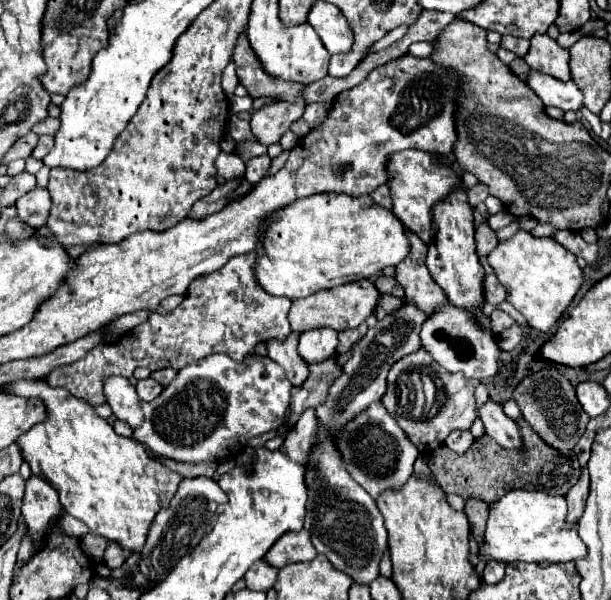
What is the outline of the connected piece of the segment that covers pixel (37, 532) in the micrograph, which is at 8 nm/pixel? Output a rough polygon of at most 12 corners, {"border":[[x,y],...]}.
{"border":[[42,476],[26,480],[22,516],[34,546],[60,516],[58,492]]}

